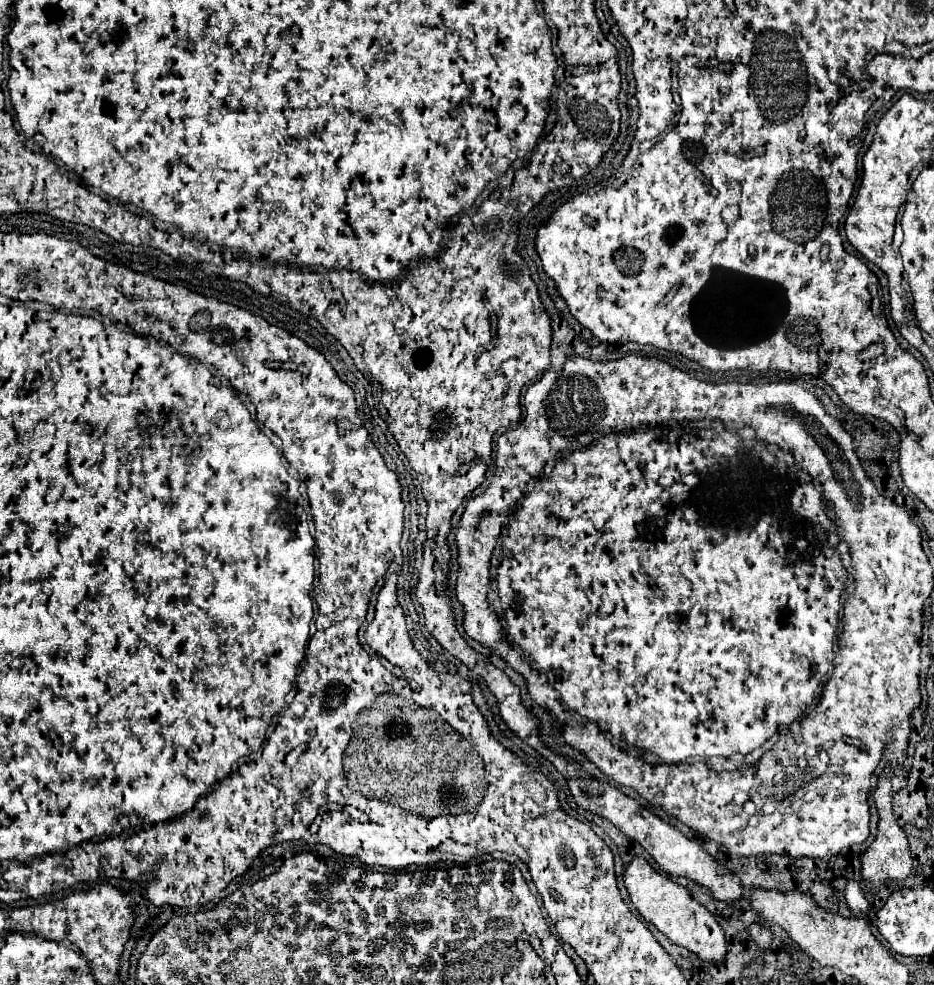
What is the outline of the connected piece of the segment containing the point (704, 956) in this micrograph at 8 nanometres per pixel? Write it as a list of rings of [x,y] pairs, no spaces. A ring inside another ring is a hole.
[[[644,858],[632,860],[632,864],[624,872],[624,884],[640,916],[646,922],[654,924],[674,944],[690,950],[704,964],[718,964],[726,958],[728,948],[726,948],[726,938],[724,938],[722,928],[718,926],[714,916],[690,896],[690,892],[684,886],[672,882],[668,876],[658,874]]]

